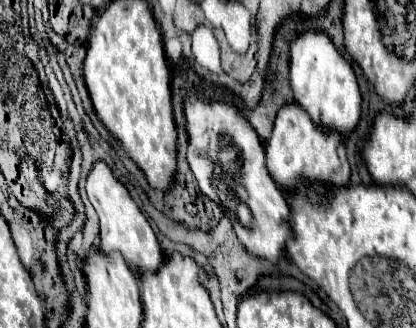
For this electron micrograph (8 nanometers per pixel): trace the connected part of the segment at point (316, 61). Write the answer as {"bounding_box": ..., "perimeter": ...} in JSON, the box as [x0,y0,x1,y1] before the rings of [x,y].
{"bounding_box":[291,32,361,134],"perimeter":[[[305,32],[291,40],[291,88],[295,100],[307,110],[315,126],[321,130],[337,130],[349,134],[361,116],[361,92],[353,68],[335,50],[329,36],[321,32]]]}

